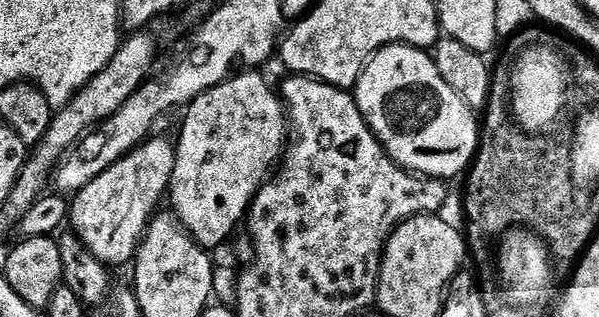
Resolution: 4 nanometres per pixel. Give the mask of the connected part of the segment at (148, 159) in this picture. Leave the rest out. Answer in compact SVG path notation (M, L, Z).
M158 135L149 137L128 154L95 176L84 188L77 191L70 202L70 226L88 252L92 253L105 266L120 266L135 259L136 249L143 241L148 224L159 209L160 200L169 191L172 172L175 168L176 146L172 140Z

